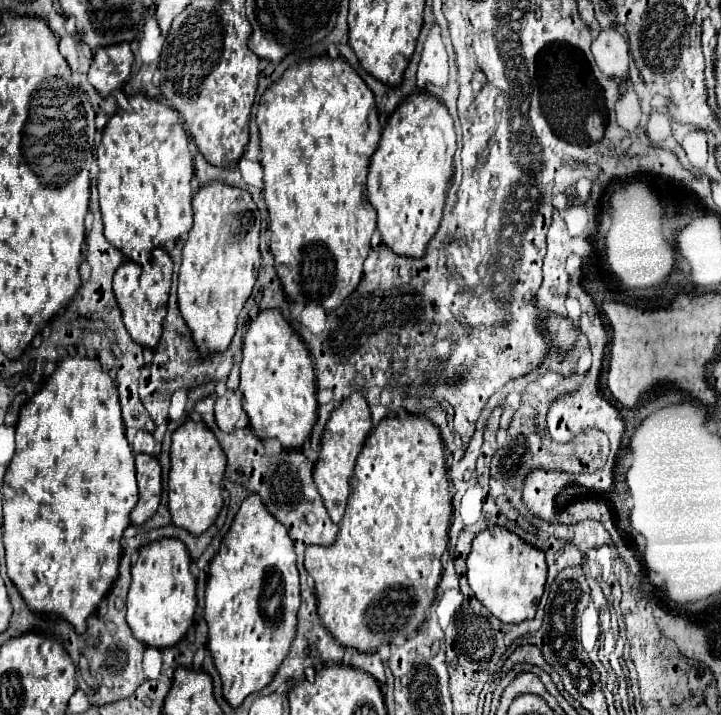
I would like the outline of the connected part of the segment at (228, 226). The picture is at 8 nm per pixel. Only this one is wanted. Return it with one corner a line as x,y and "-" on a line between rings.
210,182
204,184
192,198
194,208
194,224
188,232
182,250
182,266
178,274
178,308
188,328
192,330
194,342
202,348
202,352
226,350
234,332
236,318
248,300
260,268
260,252
258,252
258,236
260,236
260,214
250,196
250,192
230,186
226,182

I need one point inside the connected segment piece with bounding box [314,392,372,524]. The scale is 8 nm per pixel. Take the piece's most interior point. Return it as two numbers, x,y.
347,428

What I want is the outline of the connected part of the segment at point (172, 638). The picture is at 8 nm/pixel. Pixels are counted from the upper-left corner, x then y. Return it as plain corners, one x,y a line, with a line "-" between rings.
160,538
138,550
126,606
126,622
146,646
174,646
186,634
196,612
196,580
190,572
190,554
178,538

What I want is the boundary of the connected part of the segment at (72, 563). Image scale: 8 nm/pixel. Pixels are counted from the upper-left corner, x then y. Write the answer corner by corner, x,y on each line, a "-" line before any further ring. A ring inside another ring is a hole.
78,354
66,356
64,360
58,362
56,370
42,384
42,388
20,408
20,416
16,422
16,454
6,470
4,484
2,484
2,502
4,502
2,532
4,532
8,578
16,584
18,592
22,594
22,598
34,612
56,612
64,620
68,620
76,628
76,632
86,630
86,618
98,608
100,600
106,596
106,592
110,590
110,584
118,576
118,562
122,556
120,538
122,538
124,528
130,524
128,514
136,506
136,500
138,500
138,486
136,486
136,472
134,472
134,452
126,440
116,384
110,372
102,368
98,358
88,358
88,356
78,356

